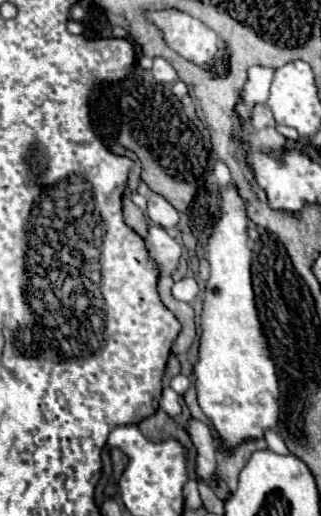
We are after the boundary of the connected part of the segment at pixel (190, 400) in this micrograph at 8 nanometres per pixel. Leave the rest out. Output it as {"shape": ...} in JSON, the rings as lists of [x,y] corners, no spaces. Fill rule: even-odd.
{"shape":[[[190,385],[190,389],[188,389],[182,397],[184,397],[184,403],[188,405],[190,413],[192,413],[196,419],[202,419],[204,423],[208,423],[208,419],[204,417],[204,413],[200,411],[200,407],[198,407],[198,403],[196,403],[196,393],[194,393],[194,387],[192,387],[192,385]]]}

